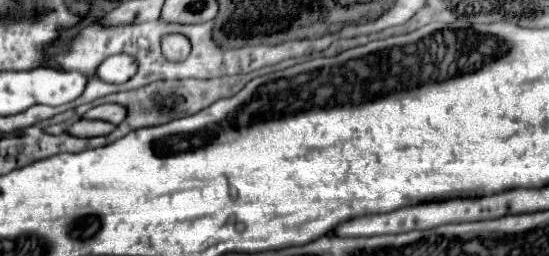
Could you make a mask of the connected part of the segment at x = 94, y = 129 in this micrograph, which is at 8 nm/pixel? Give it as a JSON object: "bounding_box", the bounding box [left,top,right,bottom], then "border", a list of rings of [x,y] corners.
{"bounding_box":[68,120,116,138],"border":[[[80,120],[76,122],[68,132],[72,136],[80,136],[80,138],[90,138],[90,136],[104,136],[110,134],[116,126],[104,120]]]}

